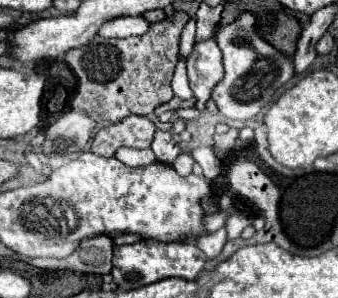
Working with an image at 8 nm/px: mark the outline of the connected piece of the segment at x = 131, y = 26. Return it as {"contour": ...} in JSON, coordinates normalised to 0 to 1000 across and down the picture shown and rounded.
{"contour":[[[355,54],[331,60],[314,81],[296,87],[290,121],[308,128],[373,128],[373,121],[408,121],[438,101],[438,74],[420,54]]]}

